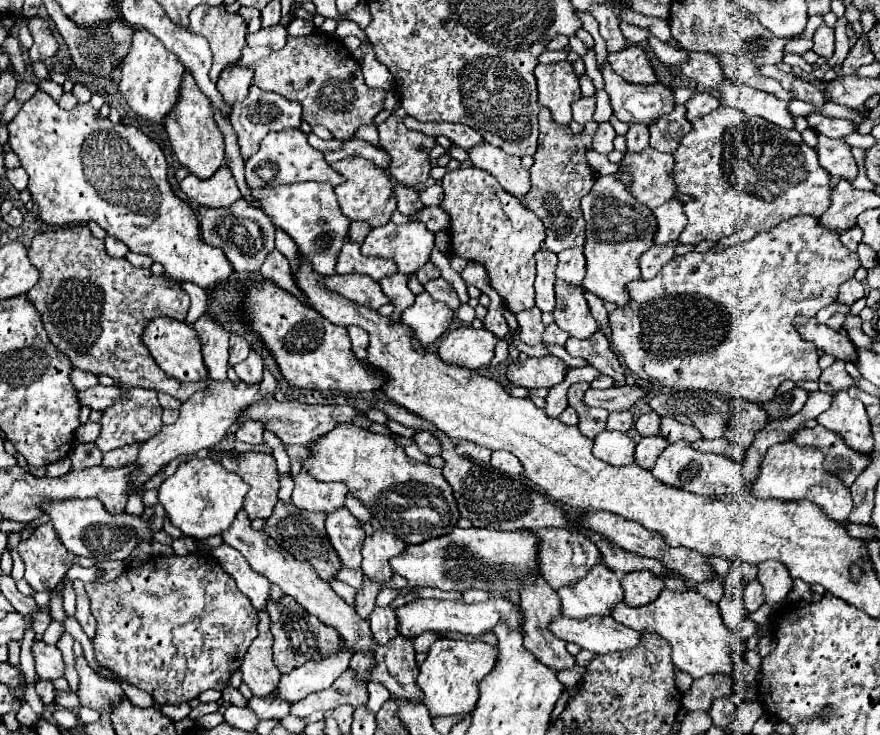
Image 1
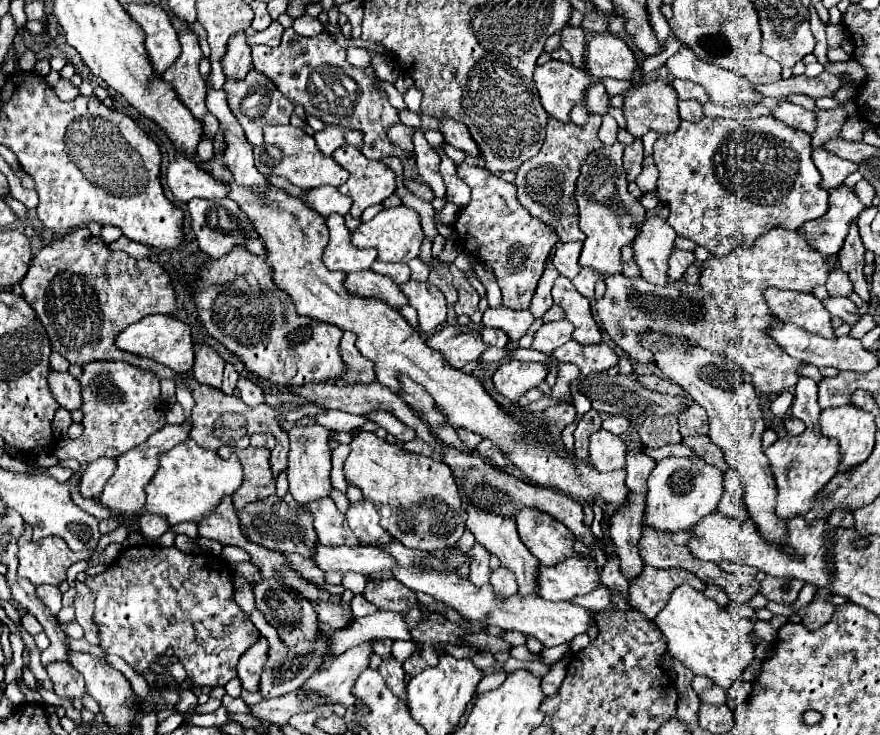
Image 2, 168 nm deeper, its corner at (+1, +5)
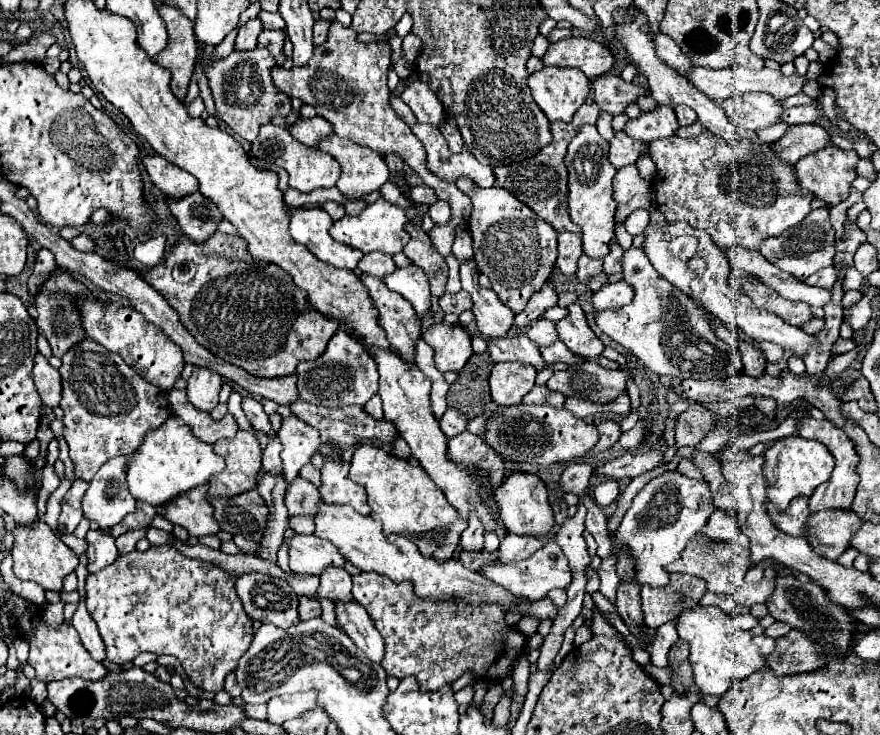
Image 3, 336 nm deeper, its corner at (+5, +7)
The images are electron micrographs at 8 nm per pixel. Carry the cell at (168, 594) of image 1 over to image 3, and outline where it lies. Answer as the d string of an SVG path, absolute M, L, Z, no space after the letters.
M162 544L150 546L146 552L134 550L126 556L118 556L114 564L90 574L86 580L86 608L98 624L110 662L132 662L140 652L154 652L158 656L170 654L180 660L196 688L216 694L222 690L226 674L236 668L240 654L248 650L254 636L252 620L244 614L234 584L236 576L228 574L220 566L186 558L172 544Z

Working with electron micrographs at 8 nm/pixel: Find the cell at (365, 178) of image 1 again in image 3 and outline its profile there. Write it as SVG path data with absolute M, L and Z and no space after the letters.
M336 134L322 138L318 148L338 160L342 174L336 186L348 200L360 200L364 194L378 190L388 180L390 172L384 158L370 148Z

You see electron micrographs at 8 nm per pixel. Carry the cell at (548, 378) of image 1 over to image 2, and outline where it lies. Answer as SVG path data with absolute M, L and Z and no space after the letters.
M504 362L494 374L494 386L500 394L518 402L526 390L538 386L548 376L548 366L540 362Z

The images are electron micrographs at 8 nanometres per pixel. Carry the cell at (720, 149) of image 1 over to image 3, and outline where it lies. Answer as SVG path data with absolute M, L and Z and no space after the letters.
M704 130L700 136L690 140L672 136L666 140L650 142L650 158L658 168L652 186L658 210L664 214L664 218L684 220L694 228L706 230L720 248L744 246L748 250L756 250L764 238L786 232L812 212L810 202L814 196L800 192L792 166L780 162L780 158L772 154L770 146L764 146L764 150L756 150L756 146L750 142L728 146L722 138L716 138L712 132Z

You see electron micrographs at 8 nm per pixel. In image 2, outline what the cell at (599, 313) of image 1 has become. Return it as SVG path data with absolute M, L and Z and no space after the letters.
M582 268L580 274L572 280L572 284L576 286L576 290L588 298L588 300L594 300L594 286L596 286L596 280L598 280L598 274L590 268Z

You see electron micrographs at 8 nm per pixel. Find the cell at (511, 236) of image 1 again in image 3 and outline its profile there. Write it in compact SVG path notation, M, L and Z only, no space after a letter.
M458 178L456 186L474 204L468 228L472 234L474 260L478 270L490 278L492 290L502 304L506 304L514 314L522 312L530 296L538 292L550 278L558 256L556 230L552 230L552 226L536 216L534 210L524 206L502 188L480 188L466 178Z

